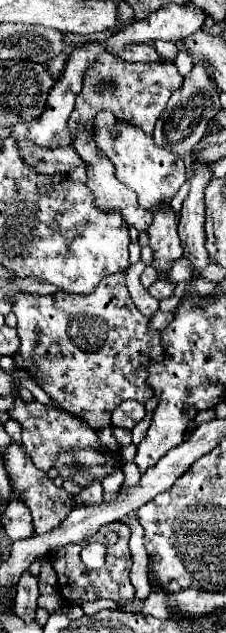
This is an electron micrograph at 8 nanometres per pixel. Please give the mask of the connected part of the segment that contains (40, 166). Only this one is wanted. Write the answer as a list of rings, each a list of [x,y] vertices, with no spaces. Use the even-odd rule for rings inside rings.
[[[21,141],[19,151],[23,153],[21,155],[23,161],[27,161],[31,167],[35,167],[35,171],[39,171],[41,175],[57,175],[57,173],[69,175],[77,167],[87,169],[87,165],[83,163],[83,159],[79,157],[79,153],[75,151],[73,145],[59,147],[59,149],[43,149],[33,143]]]

